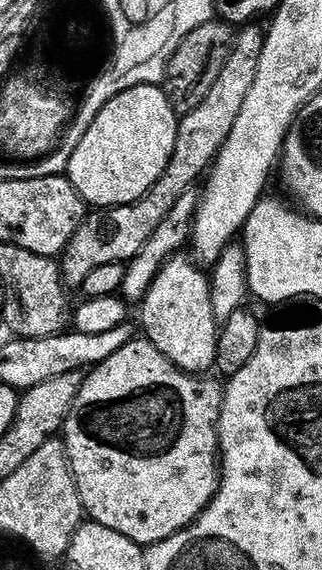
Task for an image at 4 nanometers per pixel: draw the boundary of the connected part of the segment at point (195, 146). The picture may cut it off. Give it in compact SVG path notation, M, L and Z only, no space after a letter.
M245 24L236 31L233 39L233 49L229 51L227 60L215 76L215 84L191 112L180 115L175 132L175 148L155 184L139 196L139 200L111 206L104 210L93 208L85 215L59 255L61 279L66 287L79 288L83 284L83 276L93 271L99 264L112 262L128 262L147 244L151 232L167 216L172 208L183 196L183 192L194 189L202 181L203 175L213 165L223 140L227 140L227 132L231 132L231 124L235 124L235 116L239 116L239 107L251 89L251 80L255 80L255 68L259 68L259 54L263 39L262 27L257 24Z

